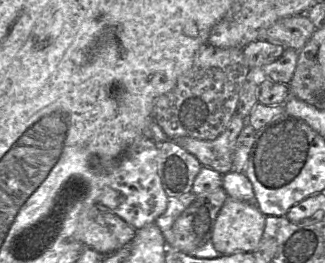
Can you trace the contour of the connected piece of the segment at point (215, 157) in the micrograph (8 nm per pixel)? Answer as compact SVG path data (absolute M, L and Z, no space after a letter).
M237 112L226 129L213 140L200 140L191 137L171 139L194 155L203 166L210 167L222 175L233 170L233 155L238 136L247 119Z

